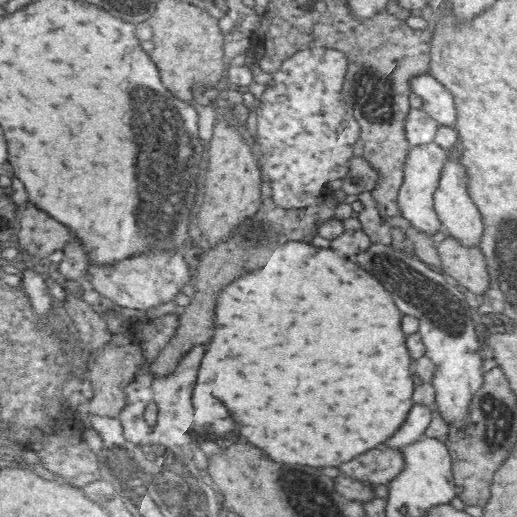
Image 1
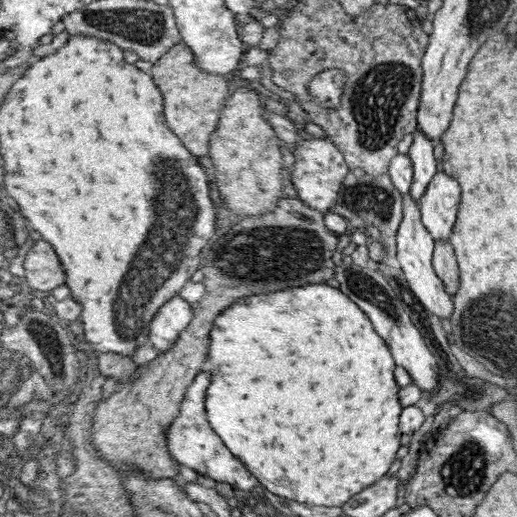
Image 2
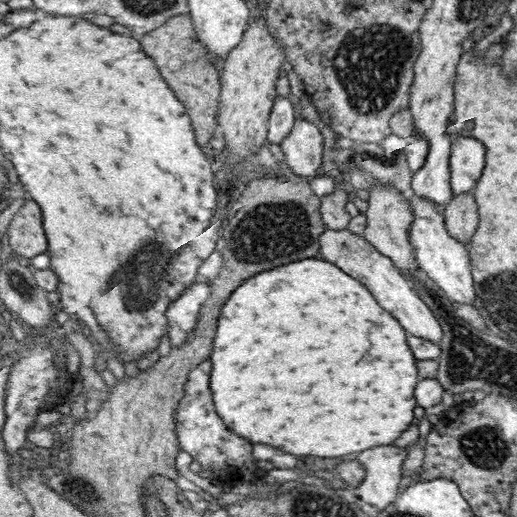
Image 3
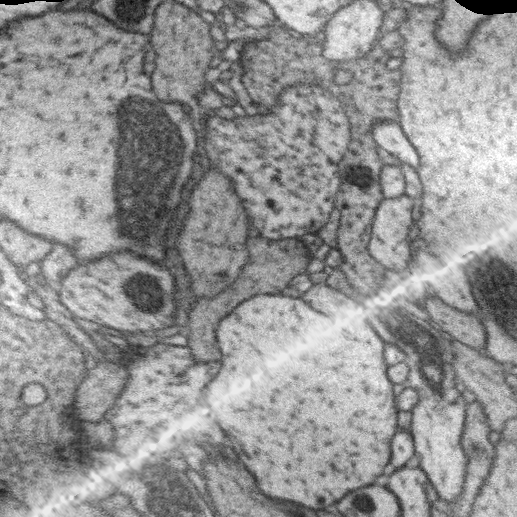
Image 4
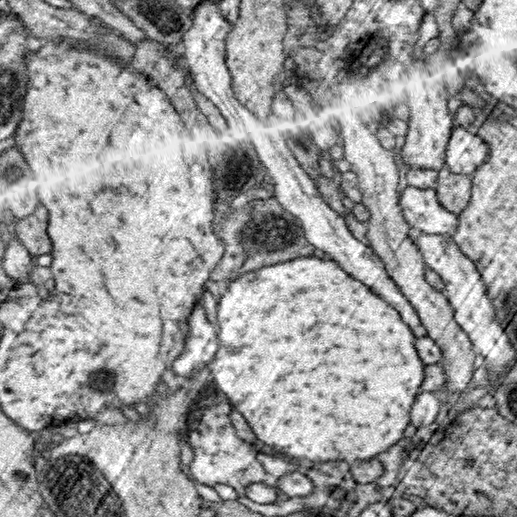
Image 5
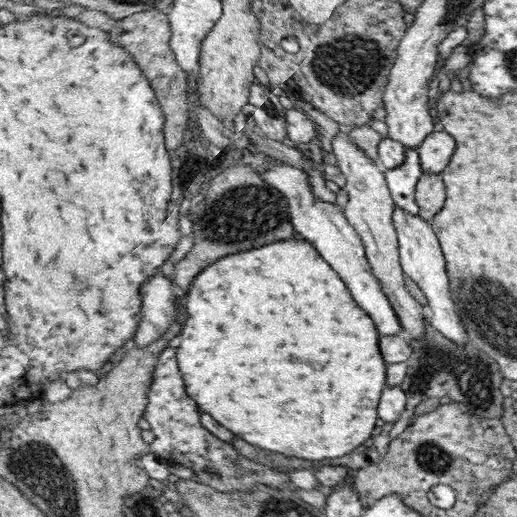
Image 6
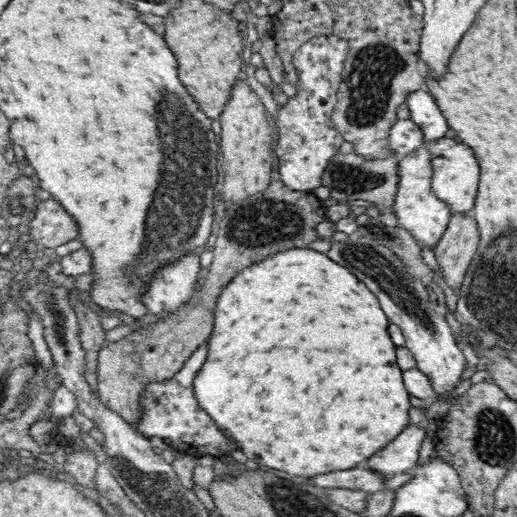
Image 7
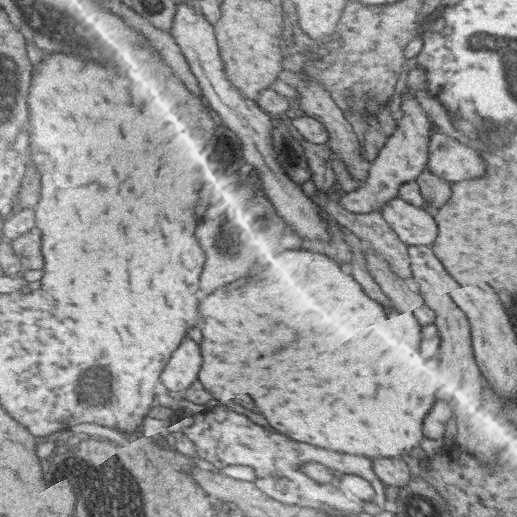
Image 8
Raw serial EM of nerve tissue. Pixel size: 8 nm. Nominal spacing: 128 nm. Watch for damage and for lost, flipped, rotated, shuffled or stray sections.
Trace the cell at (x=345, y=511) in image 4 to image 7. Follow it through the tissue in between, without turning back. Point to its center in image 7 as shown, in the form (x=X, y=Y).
(x=364, y=479)

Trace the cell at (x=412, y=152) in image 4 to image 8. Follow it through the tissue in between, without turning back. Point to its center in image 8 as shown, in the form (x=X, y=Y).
(x=414, y=226)

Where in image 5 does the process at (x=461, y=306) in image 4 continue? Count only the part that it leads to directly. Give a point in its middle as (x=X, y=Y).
(x=467, y=152)

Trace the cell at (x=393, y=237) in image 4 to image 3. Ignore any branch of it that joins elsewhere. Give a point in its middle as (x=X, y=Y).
(x=450, y=263)

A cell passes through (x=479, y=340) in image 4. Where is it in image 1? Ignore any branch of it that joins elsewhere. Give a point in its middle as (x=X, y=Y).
(x=466, y=265)

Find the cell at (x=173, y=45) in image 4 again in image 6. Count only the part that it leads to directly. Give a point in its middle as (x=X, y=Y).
(x=147, y=33)

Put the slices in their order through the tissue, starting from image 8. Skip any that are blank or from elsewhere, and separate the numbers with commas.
8, 5, 6, 3, 2, 7, 1, 4

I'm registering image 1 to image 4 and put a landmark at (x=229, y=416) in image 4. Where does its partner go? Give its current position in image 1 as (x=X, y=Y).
(x=229, y=386)

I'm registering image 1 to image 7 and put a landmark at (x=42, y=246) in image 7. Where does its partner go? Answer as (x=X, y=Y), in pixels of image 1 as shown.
(x=31, y=258)

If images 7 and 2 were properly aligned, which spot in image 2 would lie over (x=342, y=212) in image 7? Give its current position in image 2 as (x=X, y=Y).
(x=357, y=245)

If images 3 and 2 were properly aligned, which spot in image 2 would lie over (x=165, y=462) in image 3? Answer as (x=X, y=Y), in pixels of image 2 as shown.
(x=171, y=483)

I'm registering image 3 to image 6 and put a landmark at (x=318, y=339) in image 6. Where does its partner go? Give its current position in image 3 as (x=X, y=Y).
(x=353, y=338)

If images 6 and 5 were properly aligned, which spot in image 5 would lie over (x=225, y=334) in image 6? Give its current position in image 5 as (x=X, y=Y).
(x=258, y=350)

